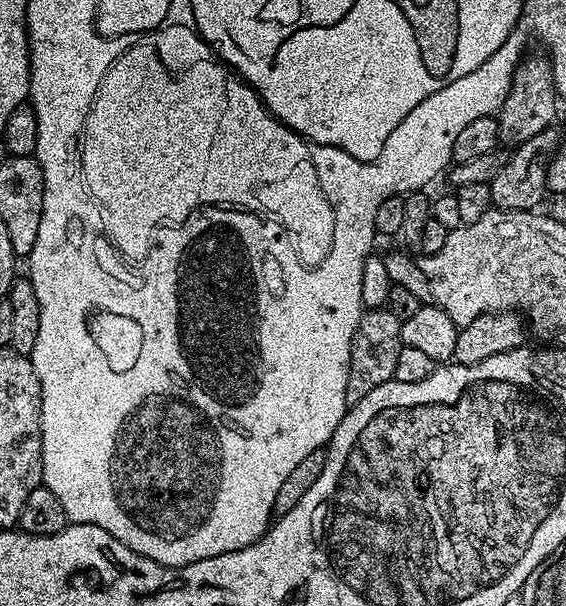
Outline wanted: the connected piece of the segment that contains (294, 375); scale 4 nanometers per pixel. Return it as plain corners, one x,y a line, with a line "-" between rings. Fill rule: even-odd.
518,31
511,32
509,38
505,38
505,42
501,42
501,46
497,46
497,50
493,50
493,54
489,54
489,58
485,58
485,62
481,62
481,66
477,66
477,70
473,70
469,74
465,74
465,78
457,78
449,86
445,86
445,90
437,90
437,94
429,94
429,98
425,98
425,102
417,102
417,106
413,106
413,110
409,110
409,114
405,114
405,118
401,118
401,122
397,126
397,130
393,130
393,134
389,134
389,142
385,142
385,150
381,150
381,154
375,160
365,160
352,154
346,147
340,146
334,142
315,142
310,145
311,157
313,158
313,166
317,170
317,178
321,182
321,190
325,194
325,198
329,198
329,206
333,206
333,218
335,225
333,226
333,246
331,247
331,260
327,260
327,264
317,267
319,272
316,272
314,267
308,267
307,271
303,272
306,267
304,264
295,264
295,257
291,256
291,249
287,248
288,240
283,240
283,236
279,236
279,228
275,228
275,224
259,224
259,220
251,220
251,216
235,216
235,212
201,212
200,216
191,216
191,220
180,222
174,226
168,226
160,231
157,239
152,243
149,259
151,269
155,272
155,285
149,286
149,294
143,292
131,292
131,288
126,288
122,284
118,284
114,280
107,280
107,276
103,276
103,272
99,272
99,267
96,266
94,258
90,256
89,250
83,247
65,246
61,243
66,237
71,234
70,227
65,224
65,218
59,215
57,211
49,211
44,209
41,214
41,230
39,231
40,243
33,246
29,263
31,263
31,273
29,279
36,291
37,300
40,303
41,310
41,326
37,335
37,342
29,357
31,365
37,370
37,378
41,382
41,430
43,431
43,484
49,490
53,490
53,494
57,494
61,506
65,506
65,514
68,521
73,524
92,524
93,526
101,526
101,530
109,530
109,534
113,534
113,538
117,538
117,542
121,542
125,546
129,546
129,550
133,550
137,554
141,554
145,558
149,558
153,562
163,564
166,568
183,568
187,564
193,562
201,562
205,558
213,558
217,554
229,554
233,550
241,550
245,546
249,546
253,542
257,542
263,537
269,525
273,520
275,510
275,499
277,498
277,490
281,490
281,484
285,482
285,478
289,478
290,472
297,467
302,460
309,454
313,454
313,450
324,447
327,441
337,430
337,426
341,422
341,418
349,410
347,402
347,375
349,374
349,362
351,361
351,343
353,342
353,334
357,330
357,322
363,317
365,311
361,302
361,270
365,270
365,262
368,256
372,255
373,248
371,243
377,240
375,231
375,215
377,214
377,206
381,206
381,202
385,202
385,198
390,196
403,196
409,192
417,192
426,189
427,183
430,180
435,180
444,175
448,171
449,165
452,163
451,155
453,154
453,142
457,139
457,134
461,134
461,130
465,130
465,126
470,124
478,125
479,120
483,120
486,116
494,117
501,105
505,102
505,98
511,89
511,79
515,73
515,67
519,65
521,57
524,55
525,49
519,45
-
195,304
207,304
207,336
179,336
179,312
183,312
183,308
187,308
187,312
191,312
191,308
195,308
-
273,328
279,328
279,336
273,336

